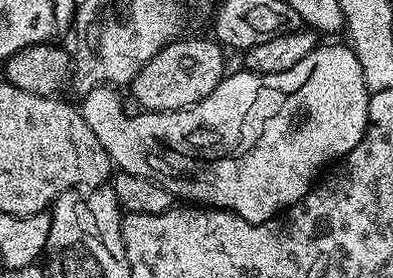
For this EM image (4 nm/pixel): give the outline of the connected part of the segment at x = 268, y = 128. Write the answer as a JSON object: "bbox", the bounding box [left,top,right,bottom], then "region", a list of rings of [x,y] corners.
{"bbox":[80,44,372,224],"region":[[[330,44],[315,48],[308,58],[300,58],[292,66],[292,70],[284,70],[276,74],[263,76],[249,70],[242,72],[229,73],[223,77],[216,90],[208,98],[193,104],[191,107],[182,108],[180,111],[172,112],[140,112],[138,116],[125,116],[122,113],[122,96],[117,87],[109,82],[98,82],[93,85],[94,89],[83,98],[80,103],[80,111],[84,122],[88,122],[88,127],[96,138],[100,138],[100,146],[110,155],[111,161],[121,171],[130,174],[140,174],[144,178],[154,180],[158,184],[163,184],[179,201],[193,202],[198,206],[209,206],[211,208],[220,208],[227,212],[235,212],[240,218],[244,218],[253,224],[263,224],[265,220],[273,220],[283,210],[295,204],[297,200],[312,191],[316,181],[319,179],[322,167],[333,165],[339,158],[347,156],[351,150],[362,141],[366,134],[366,123],[368,122],[368,106],[372,95],[369,88],[366,87],[366,69],[359,53],[353,47],[345,48],[342,44]]]}

